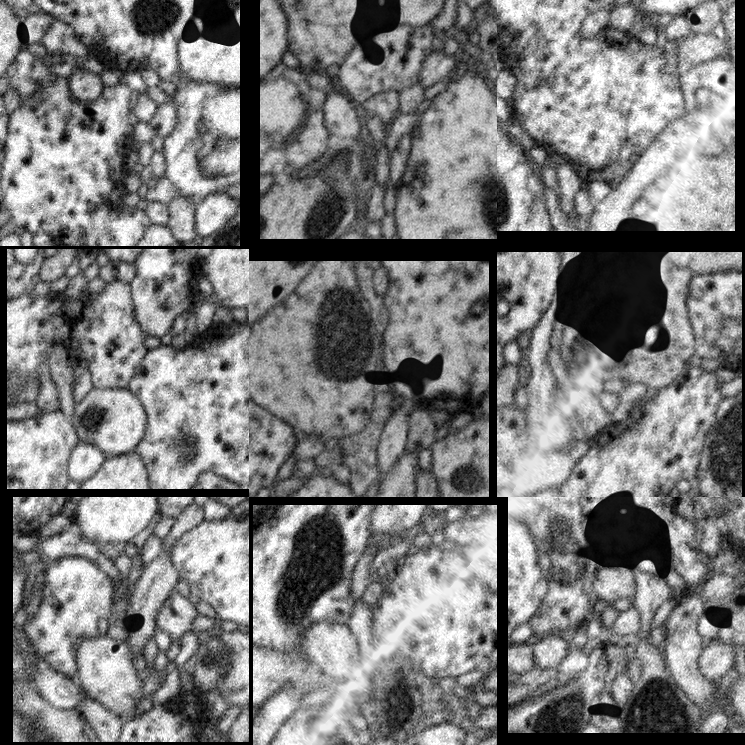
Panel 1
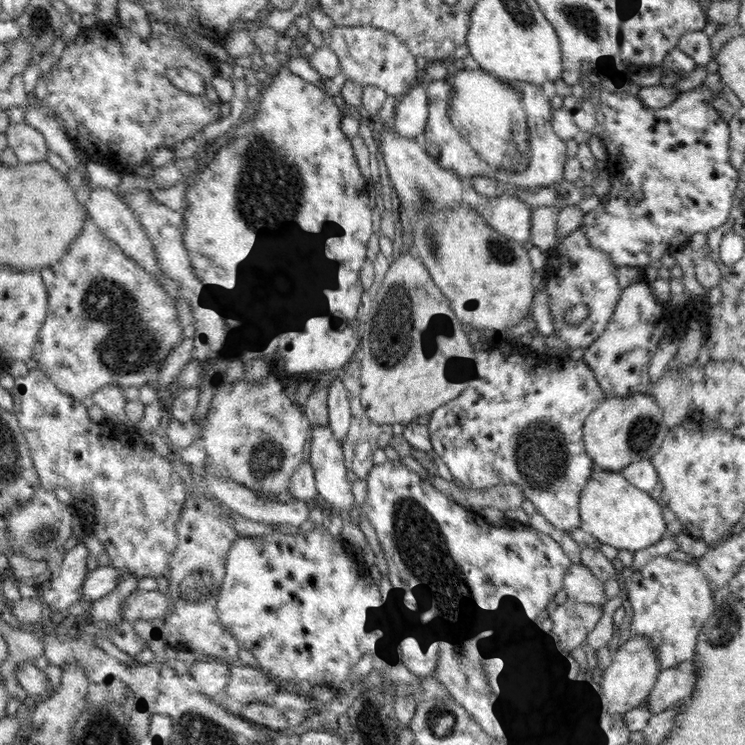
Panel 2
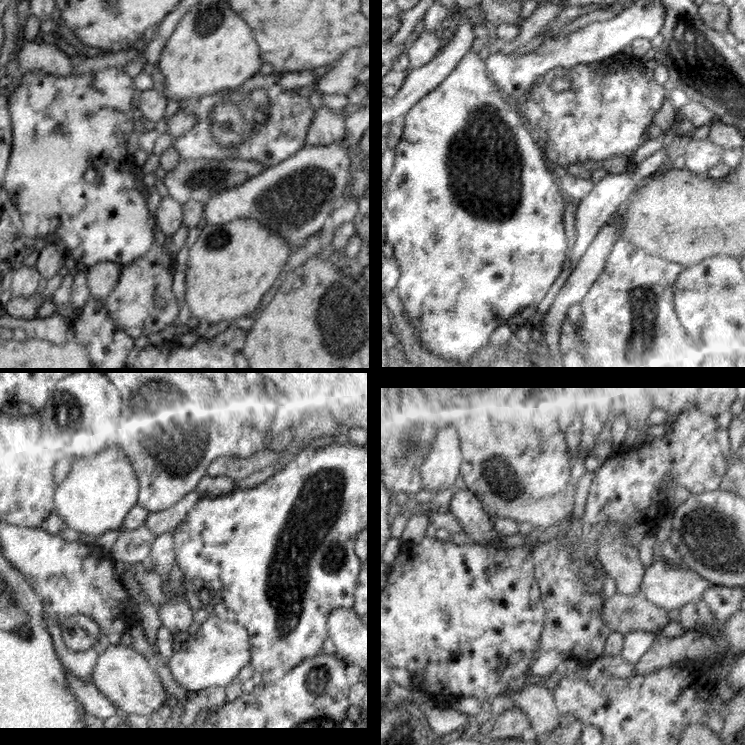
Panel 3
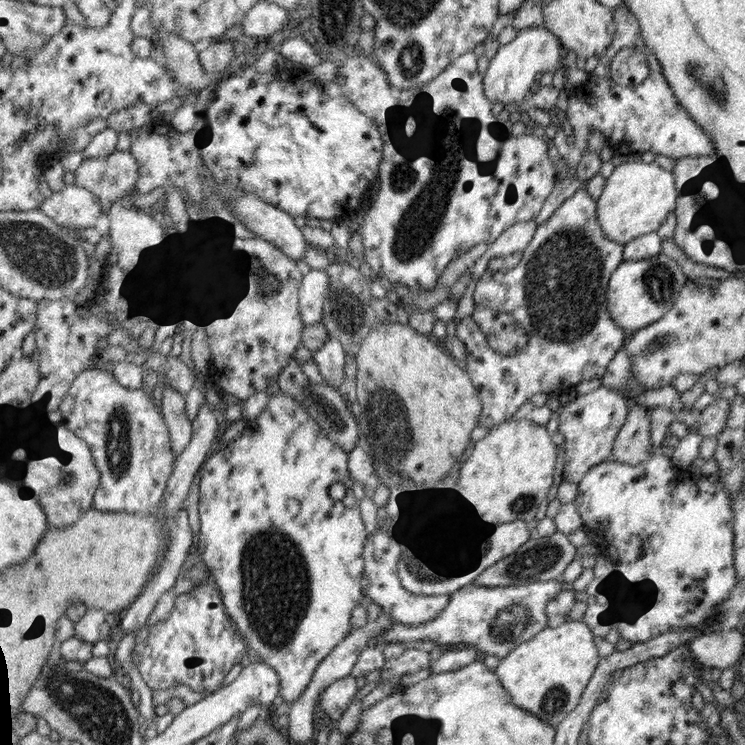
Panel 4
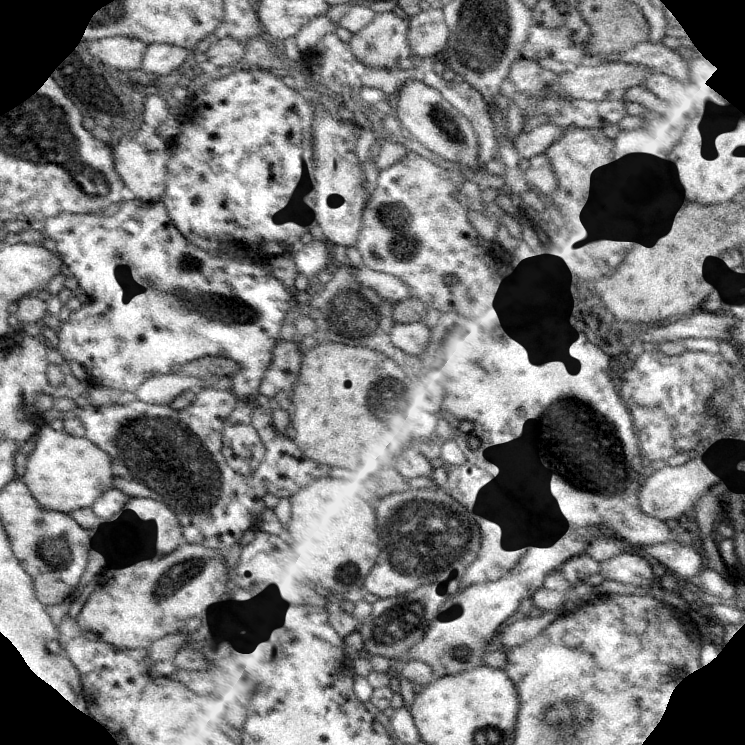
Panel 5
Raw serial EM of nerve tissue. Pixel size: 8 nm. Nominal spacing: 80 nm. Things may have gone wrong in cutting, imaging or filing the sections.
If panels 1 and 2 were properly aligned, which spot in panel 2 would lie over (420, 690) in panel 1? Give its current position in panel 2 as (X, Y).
(349, 699)

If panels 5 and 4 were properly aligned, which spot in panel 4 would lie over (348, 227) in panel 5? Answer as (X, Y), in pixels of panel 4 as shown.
(283, 240)

